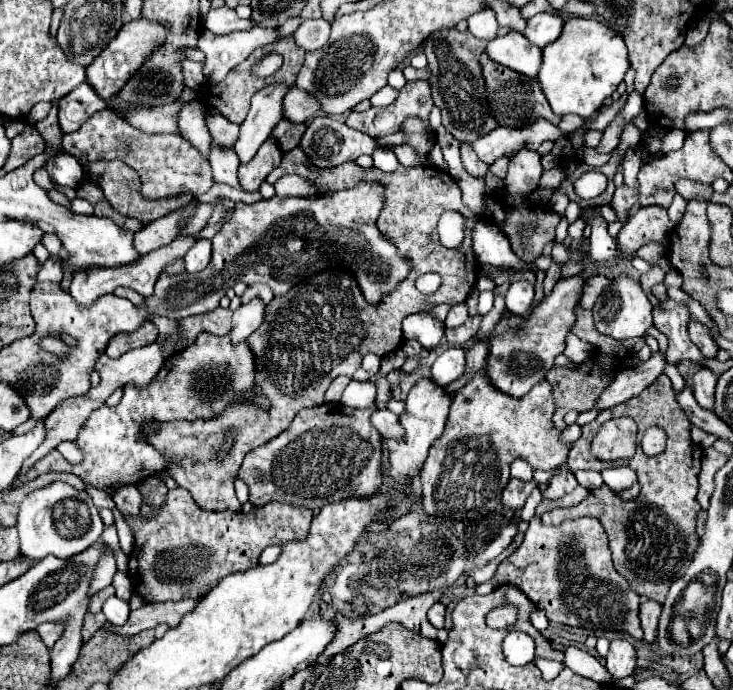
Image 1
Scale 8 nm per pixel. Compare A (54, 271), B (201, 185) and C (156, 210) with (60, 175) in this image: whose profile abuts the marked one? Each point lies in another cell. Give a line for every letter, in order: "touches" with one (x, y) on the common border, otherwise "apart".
A: apart
B: touches (73, 157)
C: touches (83, 173)

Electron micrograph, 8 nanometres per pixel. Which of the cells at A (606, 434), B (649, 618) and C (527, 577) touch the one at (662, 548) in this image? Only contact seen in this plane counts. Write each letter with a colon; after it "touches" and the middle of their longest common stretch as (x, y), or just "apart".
A: touches (599, 430)
B: touches (656, 601)
C: touches (607, 541)

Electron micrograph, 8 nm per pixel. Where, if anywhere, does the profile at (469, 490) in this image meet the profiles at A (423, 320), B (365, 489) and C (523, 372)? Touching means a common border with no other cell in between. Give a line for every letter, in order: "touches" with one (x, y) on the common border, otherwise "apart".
A: apart
B: apart
C: touches (507, 393)

